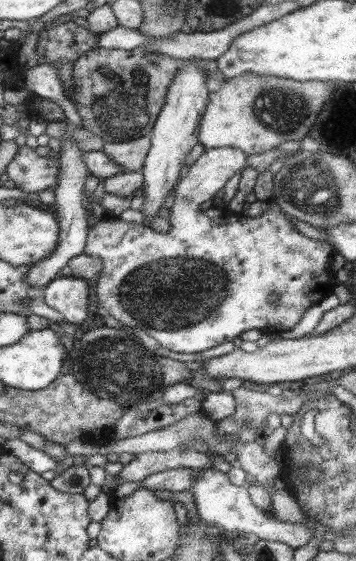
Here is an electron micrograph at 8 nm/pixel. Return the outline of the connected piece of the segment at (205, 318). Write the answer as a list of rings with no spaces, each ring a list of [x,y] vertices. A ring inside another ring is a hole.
[[[236,148],[204,149],[172,190],[173,206],[168,210],[171,227],[165,233],[155,232],[137,222],[125,222],[121,217],[106,216],[91,223],[82,252],[99,258],[103,264],[95,284],[101,312],[129,328],[139,328],[167,350],[201,352],[219,343],[230,342],[252,328],[269,334],[289,330],[301,320],[309,306],[333,293],[336,283],[334,275],[327,272],[327,266],[331,270],[334,249],[325,241],[301,235],[271,197],[265,201],[269,208],[258,217],[241,212],[223,216],[222,208],[199,210],[199,206],[213,198],[235,172],[244,168],[245,159],[244,151]],[[271,293],[277,295],[277,304],[269,304]]]

